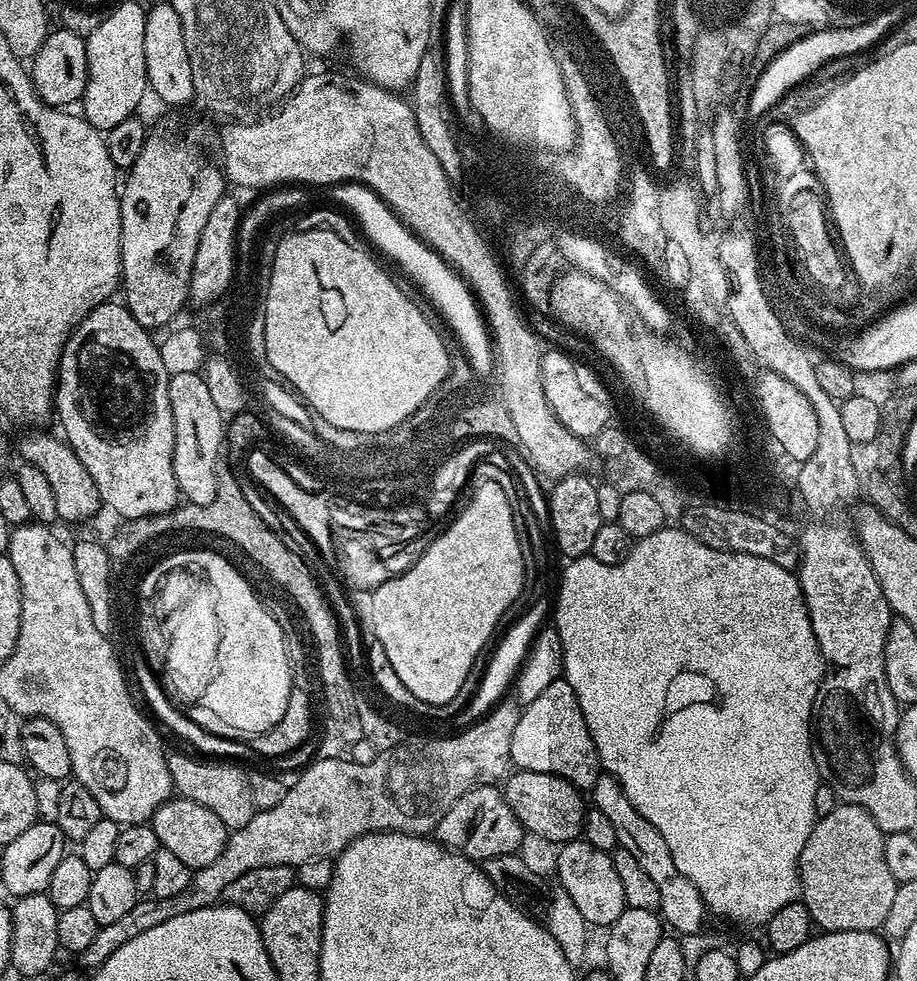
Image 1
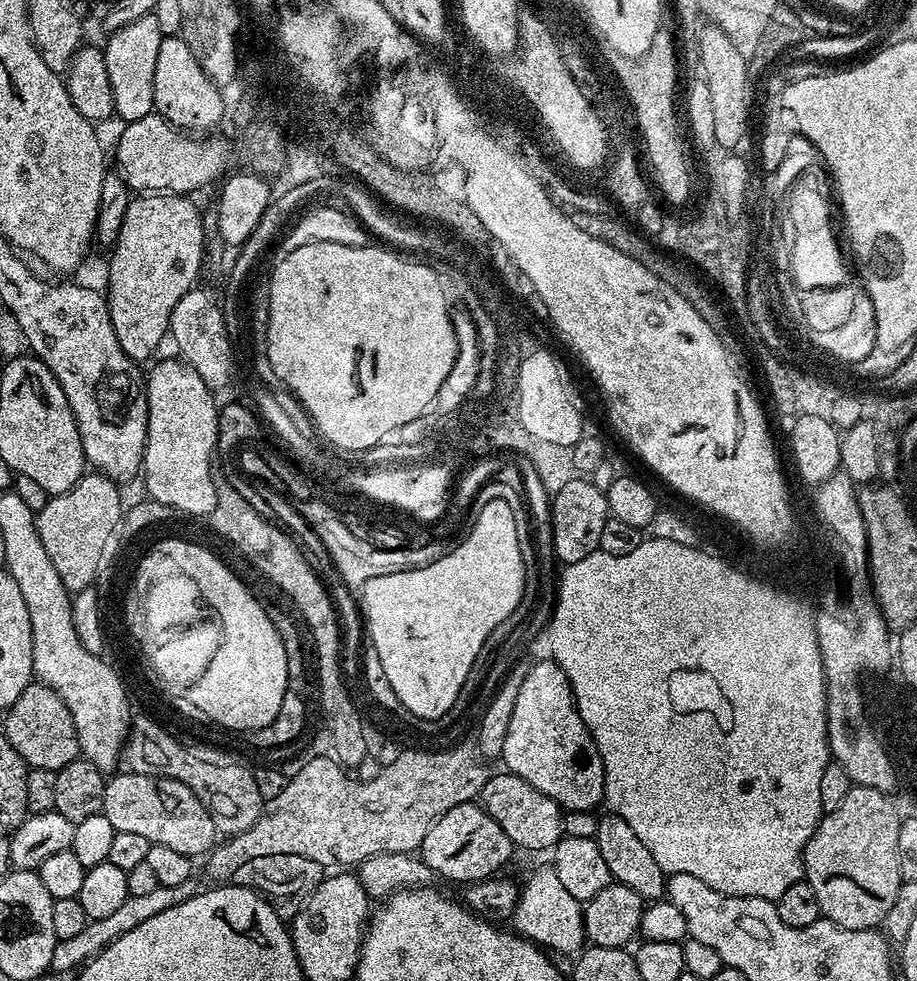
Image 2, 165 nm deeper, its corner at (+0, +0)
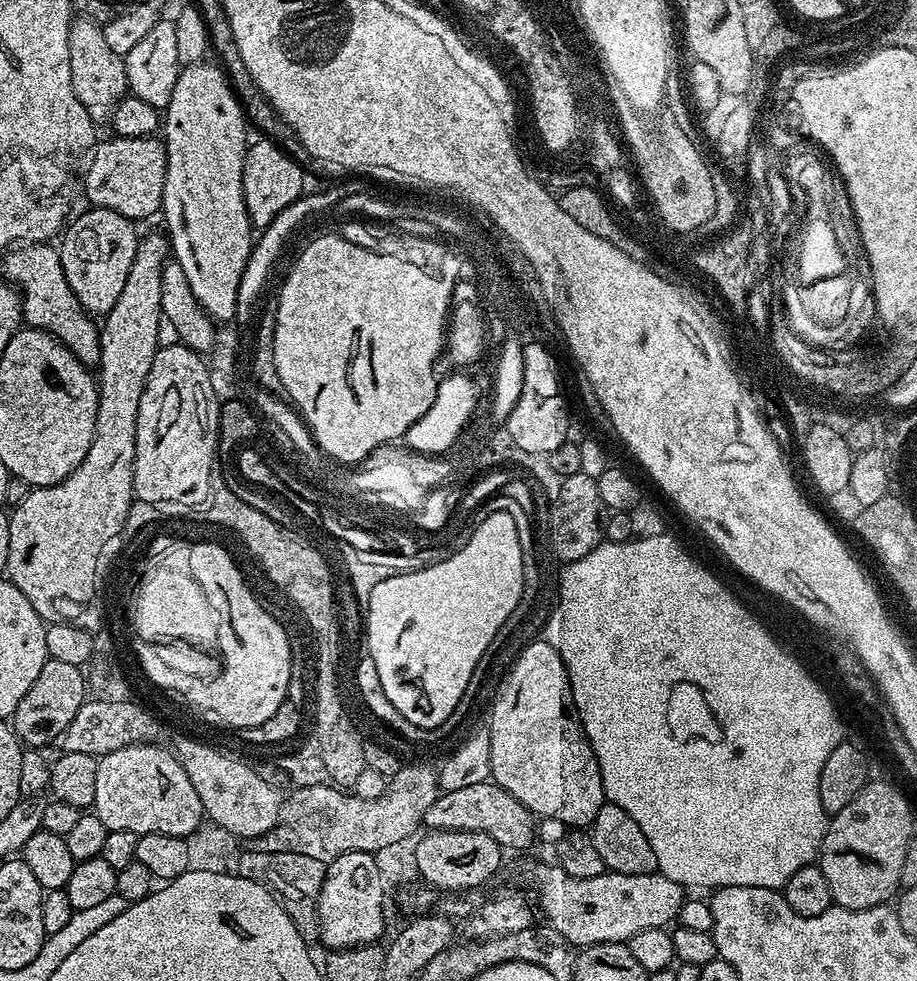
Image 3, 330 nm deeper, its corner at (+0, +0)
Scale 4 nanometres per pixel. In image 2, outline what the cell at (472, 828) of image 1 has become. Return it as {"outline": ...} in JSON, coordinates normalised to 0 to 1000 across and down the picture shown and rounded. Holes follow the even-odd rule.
{"outline":[[[511,818],[486,826],[486,830],[474,836],[458,859],[456,873],[477,894],[514,899],[540,894],[558,869],[561,862],[556,854],[552,854],[552,846],[547,846],[522,819]]]}

